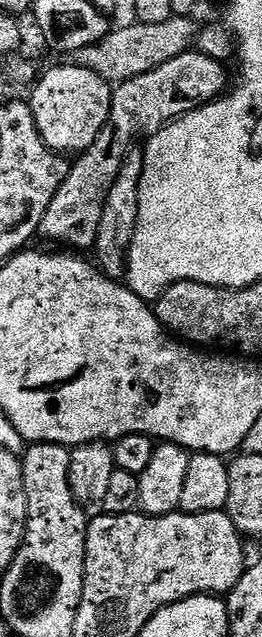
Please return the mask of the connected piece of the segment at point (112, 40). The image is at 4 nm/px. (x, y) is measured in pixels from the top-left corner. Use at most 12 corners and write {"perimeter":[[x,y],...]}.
{"perimeter":[[129,22],[75,52],[119,85],[193,50],[198,23]]}

